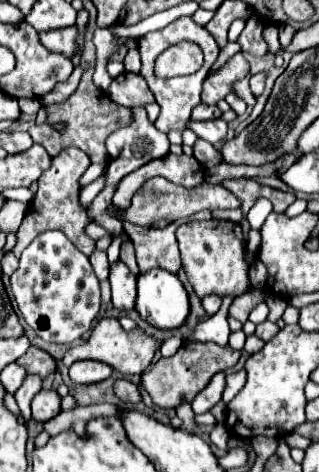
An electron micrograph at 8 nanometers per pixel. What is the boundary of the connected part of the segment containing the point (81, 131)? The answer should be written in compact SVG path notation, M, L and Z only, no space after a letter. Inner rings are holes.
M86 71L80 79L78 89L67 100L47 106L47 120L48 123L44 127L34 127L32 141L42 145L50 155L58 155L62 149L68 147L78 147L90 157L92 163L106 163L108 155L106 155L104 141L112 131L132 123L132 109L112 103L112 99L108 99L108 95L92 83L92 71ZM59 121L68 125L66 131L52 131L51 124Z

